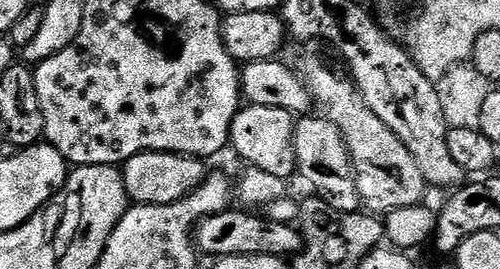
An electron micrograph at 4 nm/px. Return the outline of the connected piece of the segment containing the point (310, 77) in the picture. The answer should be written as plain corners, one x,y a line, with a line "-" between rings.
310,61
301,66
300,72
310,89
311,98
322,104
321,112
340,131
348,147
362,205
371,214
385,215
391,209
423,204
425,197
422,196
428,192
428,186
424,175
420,175
420,167
416,167
416,159
412,159
412,151
396,139
394,132
381,119
376,119
372,107
364,103
364,95
360,95
347,70
342,67
333,69
326,61

